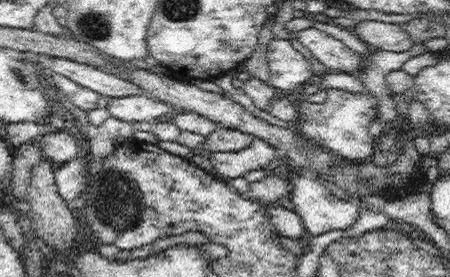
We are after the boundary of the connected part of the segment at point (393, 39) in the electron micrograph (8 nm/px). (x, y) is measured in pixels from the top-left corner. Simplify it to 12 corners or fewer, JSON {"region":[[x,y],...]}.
{"region":[[361,21],[354,32],[373,51],[405,52],[416,43],[397,23]]}

